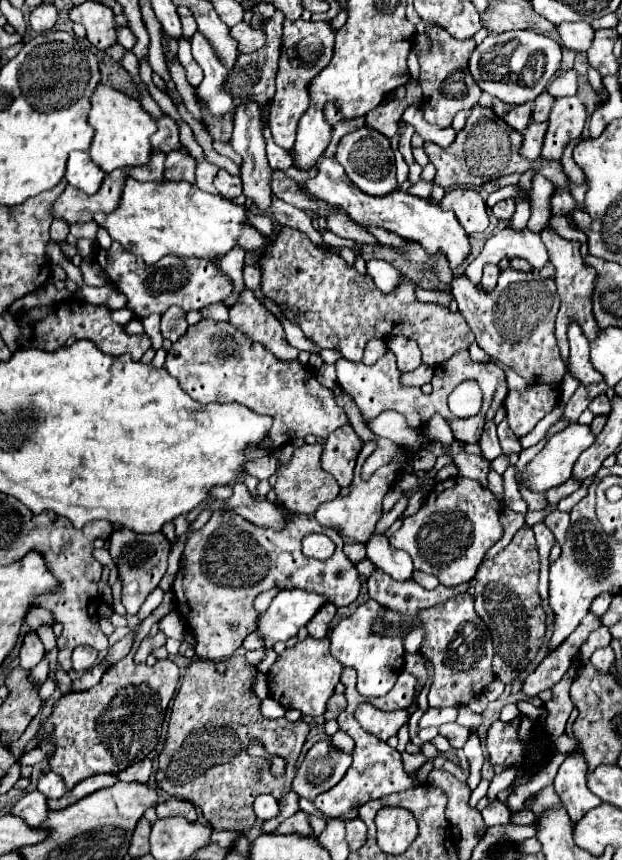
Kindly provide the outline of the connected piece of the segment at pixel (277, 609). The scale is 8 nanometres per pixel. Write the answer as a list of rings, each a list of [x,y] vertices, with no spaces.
[[[281,590],[271,600],[269,608],[259,614],[255,634],[263,638],[265,648],[273,648],[277,642],[287,642],[297,636],[299,628],[303,628],[325,602],[325,596],[309,594],[305,590]]]

